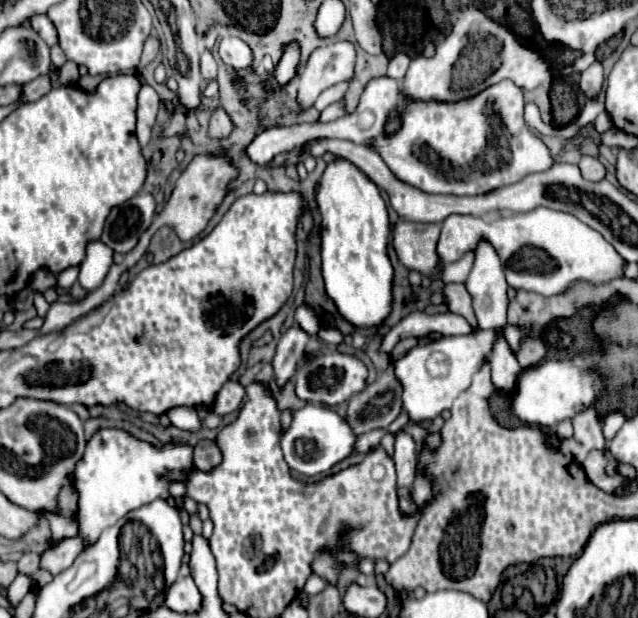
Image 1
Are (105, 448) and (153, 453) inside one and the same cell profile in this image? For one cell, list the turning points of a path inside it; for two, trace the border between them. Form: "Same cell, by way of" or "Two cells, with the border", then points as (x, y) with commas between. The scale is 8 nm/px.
Same cell, by way of (125, 471)

